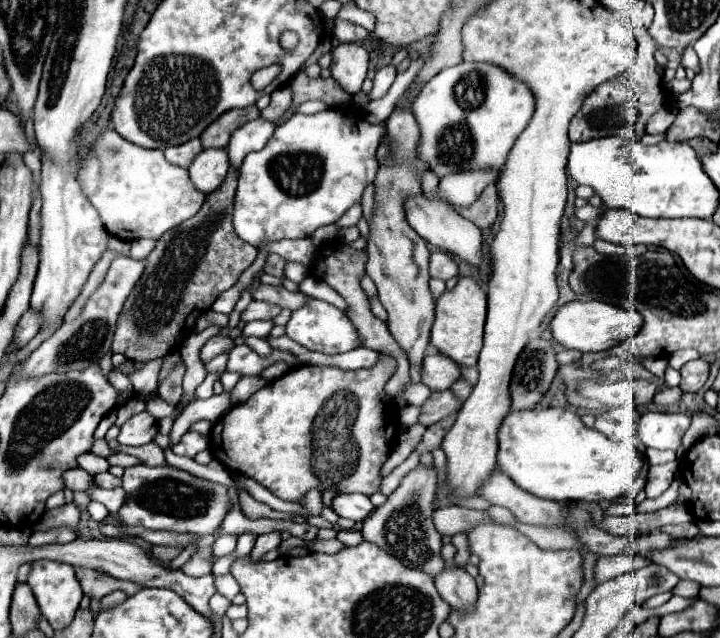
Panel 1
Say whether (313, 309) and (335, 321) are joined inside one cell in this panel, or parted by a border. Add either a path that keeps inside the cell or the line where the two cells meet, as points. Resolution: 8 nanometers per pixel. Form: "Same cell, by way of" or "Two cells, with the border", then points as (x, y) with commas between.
Same cell, by way of (325, 309)

